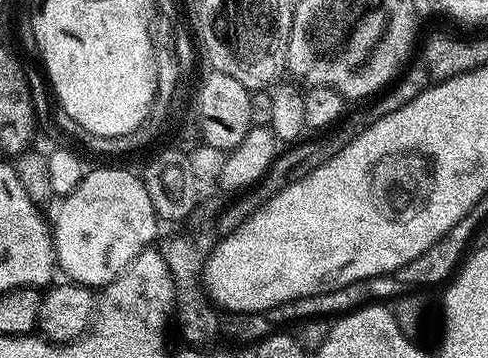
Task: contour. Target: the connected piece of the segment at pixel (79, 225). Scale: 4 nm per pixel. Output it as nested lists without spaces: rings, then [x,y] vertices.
[[[95,169],[84,172],[81,182],[72,193],[66,194],[59,205],[59,214],[53,221],[55,260],[60,270],[68,273],[76,285],[102,287],[119,276],[128,263],[152,244],[155,232],[161,228],[155,215],[155,208],[145,191],[142,176],[130,173],[127,169]]]

